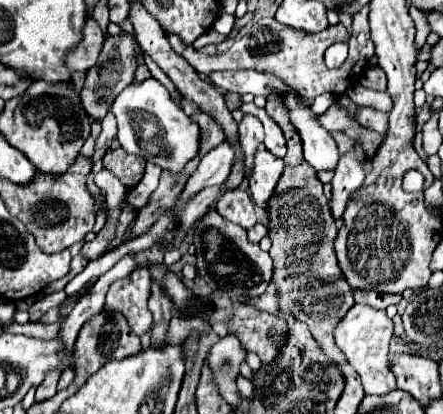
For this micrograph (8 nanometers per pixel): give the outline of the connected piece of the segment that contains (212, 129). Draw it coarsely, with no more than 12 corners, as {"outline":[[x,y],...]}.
{"outline":[[197,109],[191,115],[201,127],[199,157],[187,165],[197,167],[207,151],[225,139],[223,129],[209,113]]}

